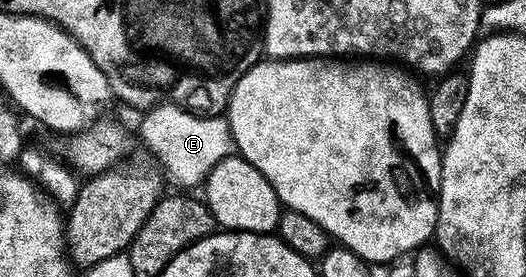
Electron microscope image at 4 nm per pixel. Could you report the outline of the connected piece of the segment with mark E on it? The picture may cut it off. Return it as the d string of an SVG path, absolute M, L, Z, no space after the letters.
M162 102L142 116L145 117L141 120L141 140L153 151L164 175L181 187L178 189L193 190L196 184L204 185L209 171L234 151L233 135L224 115L206 116L180 108L178 104Z

